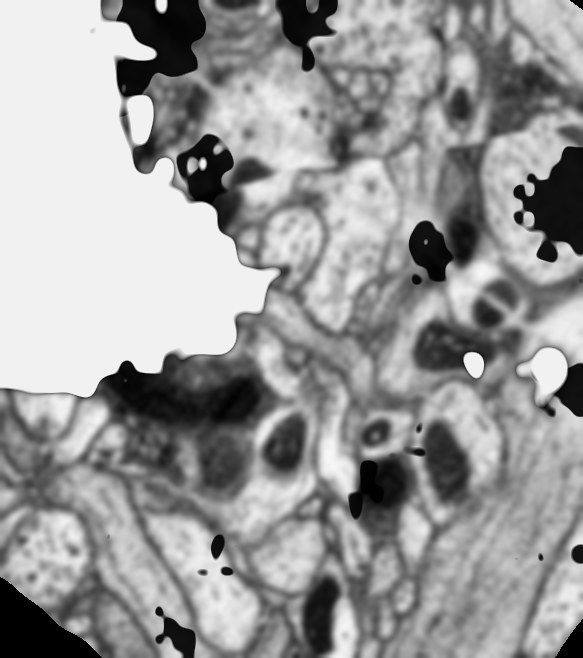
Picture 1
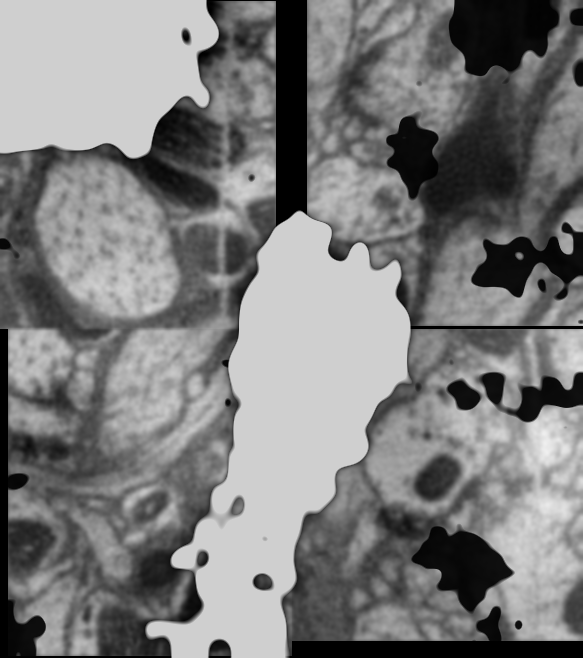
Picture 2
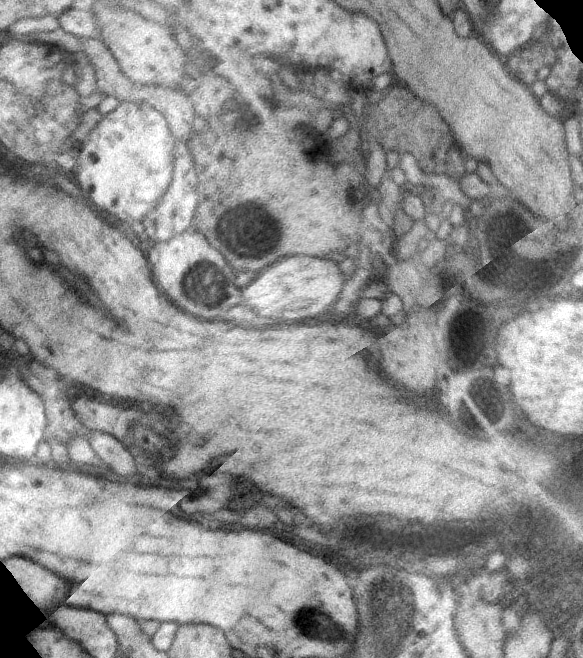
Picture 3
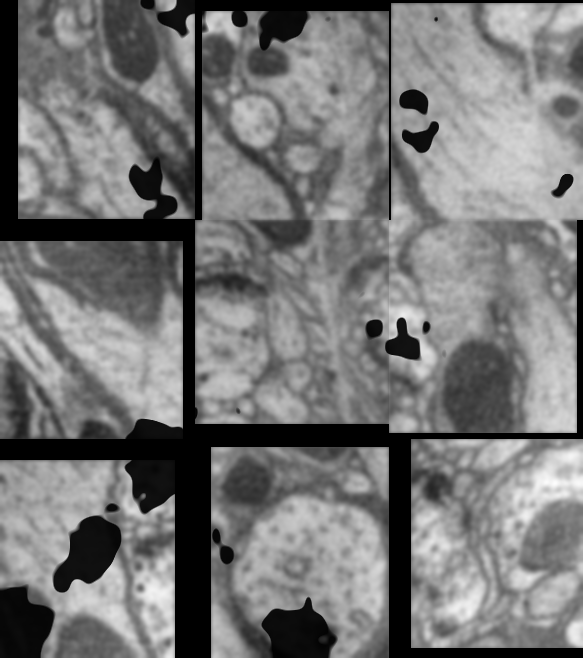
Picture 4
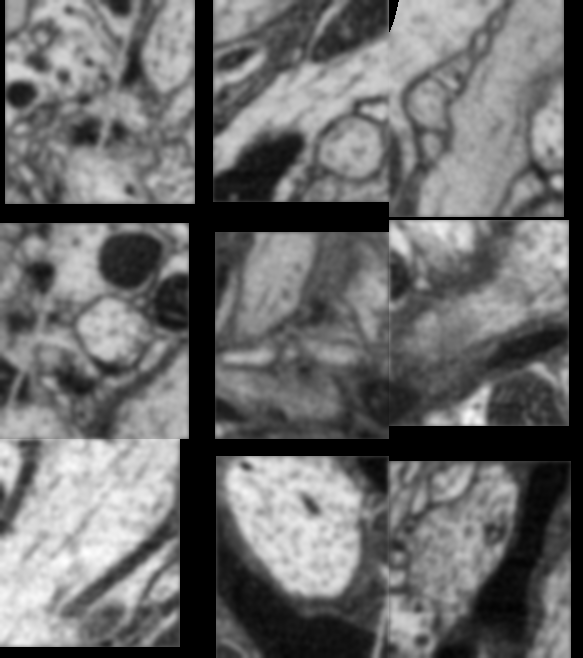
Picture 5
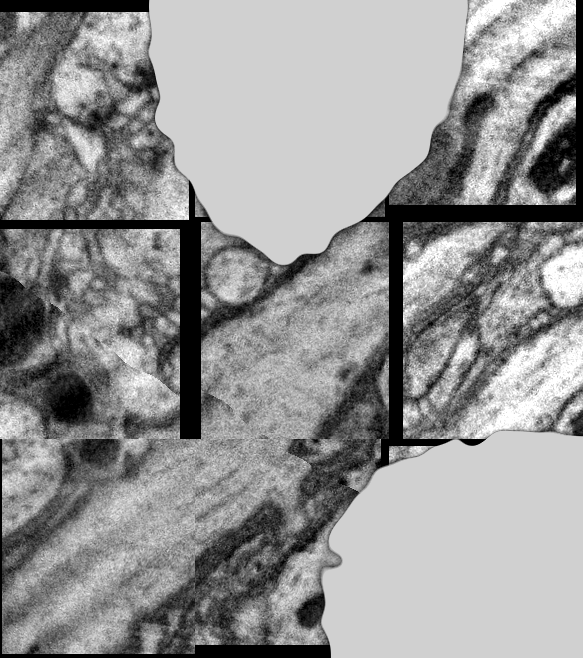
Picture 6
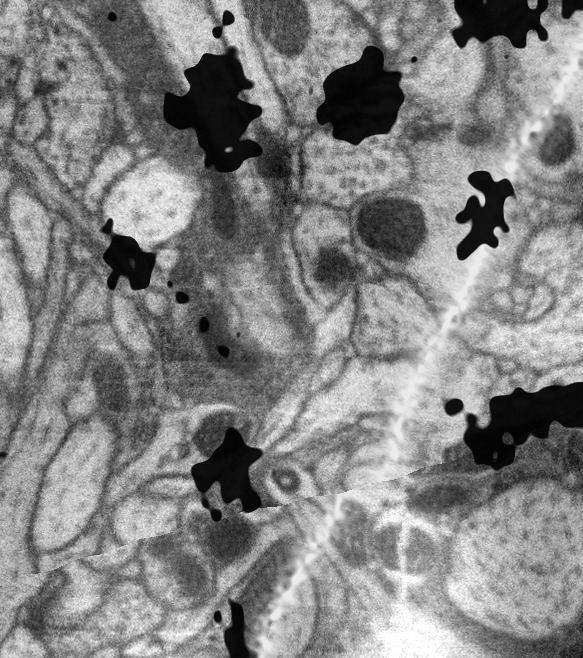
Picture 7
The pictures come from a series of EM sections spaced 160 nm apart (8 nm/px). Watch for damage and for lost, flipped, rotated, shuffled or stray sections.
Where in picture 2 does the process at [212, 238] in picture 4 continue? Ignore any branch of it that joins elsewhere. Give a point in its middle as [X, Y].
[404, 15]

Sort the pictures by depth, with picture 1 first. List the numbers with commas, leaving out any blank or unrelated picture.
1, 7, 2, 5, 3, 6, 4

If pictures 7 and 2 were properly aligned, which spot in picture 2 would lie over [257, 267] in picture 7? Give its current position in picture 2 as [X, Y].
[462, 285]

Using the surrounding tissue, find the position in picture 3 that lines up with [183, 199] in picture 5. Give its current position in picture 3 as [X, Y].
[186, 194]

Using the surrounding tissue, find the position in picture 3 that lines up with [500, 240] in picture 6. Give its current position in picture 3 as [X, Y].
[59, 370]

